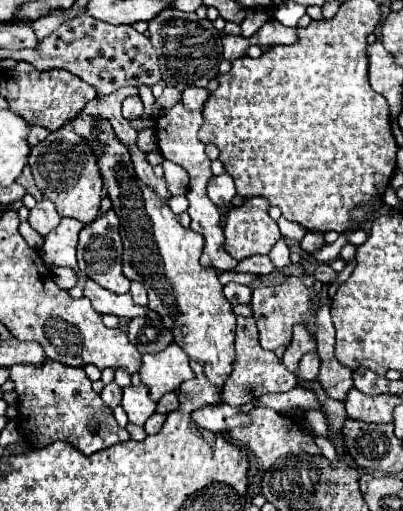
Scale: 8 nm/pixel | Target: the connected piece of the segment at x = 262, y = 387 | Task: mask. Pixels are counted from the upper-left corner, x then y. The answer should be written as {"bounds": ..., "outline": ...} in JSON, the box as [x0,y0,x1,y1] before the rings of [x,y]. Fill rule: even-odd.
{"bounds":[221,315,297,407],"outline":[[[237,315],[234,347],[236,359],[233,361],[233,371],[227,377],[225,385],[223,385],[223,395],[231,397],[231,399],[221,399],[223,403],[239,407],[243,403],[257,401],[265,393],[271,393],[271,391],[273,393],[289,391],[289,389],[293,389],[297,385],[295,375],[283,365],[283,361],[273,351],[265,351],[259,345],[259,331],[255,327],[255,319],[253,317],[241,317],[241,315]],[[235,397],[247,397],[247,399],[235,399]]]}

